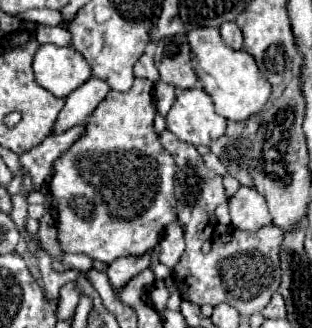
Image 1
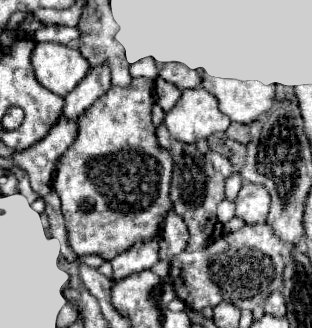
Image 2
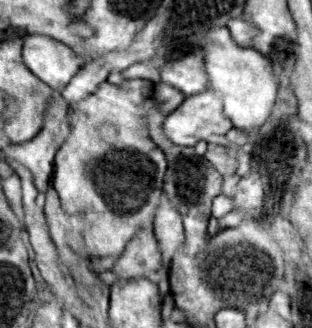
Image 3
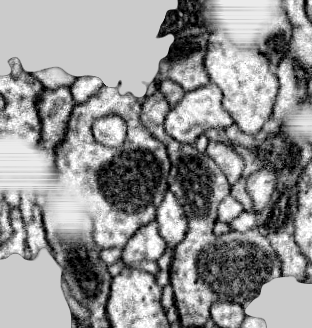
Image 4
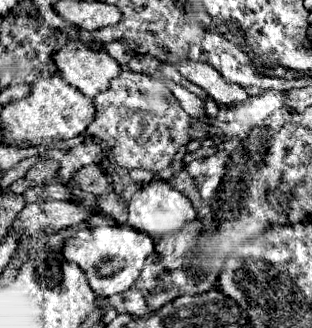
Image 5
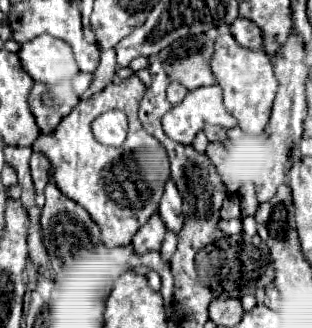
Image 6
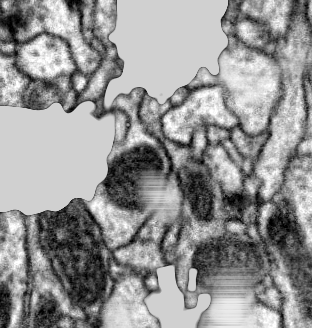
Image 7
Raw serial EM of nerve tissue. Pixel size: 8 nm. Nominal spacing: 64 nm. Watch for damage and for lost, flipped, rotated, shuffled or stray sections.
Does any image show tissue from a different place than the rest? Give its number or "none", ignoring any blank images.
5

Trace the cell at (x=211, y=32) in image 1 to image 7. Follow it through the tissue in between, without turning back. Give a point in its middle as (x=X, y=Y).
(x=254, y=84)

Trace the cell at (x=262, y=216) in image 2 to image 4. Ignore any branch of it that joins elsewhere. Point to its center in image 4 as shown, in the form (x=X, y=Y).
(x=260, y=186)

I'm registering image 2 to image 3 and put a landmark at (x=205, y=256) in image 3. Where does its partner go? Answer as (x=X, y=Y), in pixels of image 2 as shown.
(x=207, y=254)

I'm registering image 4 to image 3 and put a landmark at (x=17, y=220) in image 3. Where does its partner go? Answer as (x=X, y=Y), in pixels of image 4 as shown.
(x=15, y=222)

